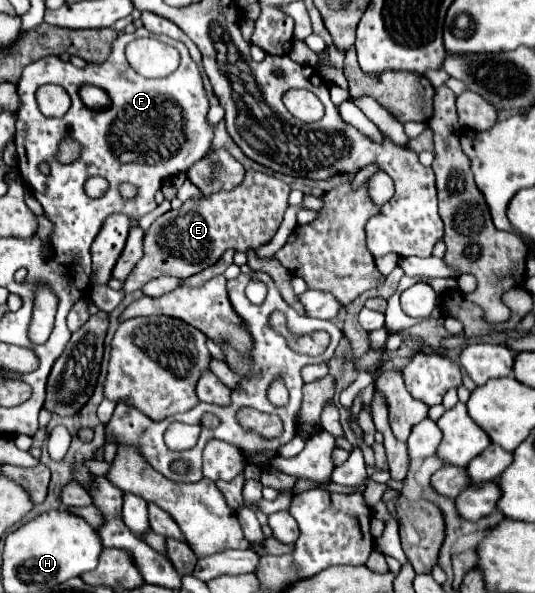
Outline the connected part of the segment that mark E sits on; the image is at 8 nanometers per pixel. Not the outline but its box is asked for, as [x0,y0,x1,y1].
[122,170,290,294]

